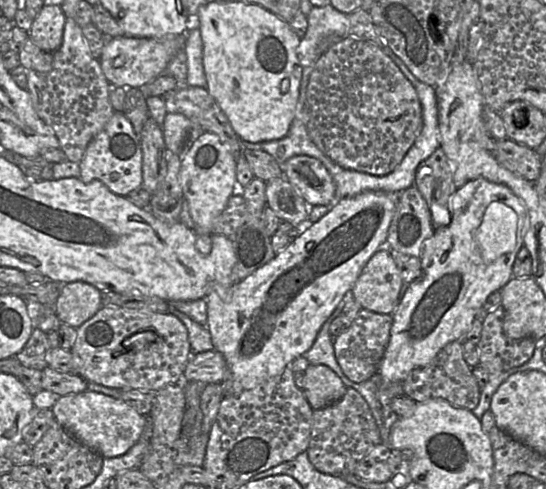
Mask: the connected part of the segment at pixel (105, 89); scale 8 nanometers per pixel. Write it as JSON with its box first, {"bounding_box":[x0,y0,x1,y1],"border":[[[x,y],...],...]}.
{"bounding_box":[19,18,115,163],"border":[[[67,18],[62,44],[54,52],[39,49],[28,38],[19,53],[19,61],[27,72],[27,91],[35,111],[52,128],[67,160],[79,163],[88,144],[115,112],[109,101],[109,82],[102,72],[100,60],[91,56],[82,27]]]}

